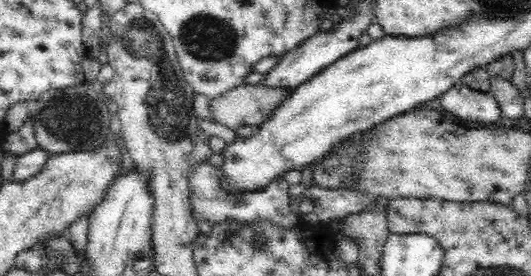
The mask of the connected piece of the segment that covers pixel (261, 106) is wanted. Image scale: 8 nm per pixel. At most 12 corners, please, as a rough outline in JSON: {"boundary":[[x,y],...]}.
{"boundary":[[242,84],[210,99],[210,120],[255,129],[289,92]]}

